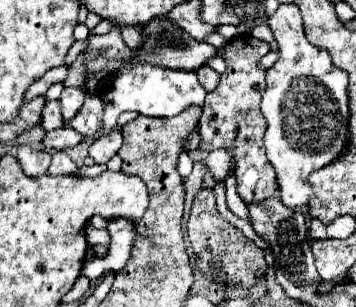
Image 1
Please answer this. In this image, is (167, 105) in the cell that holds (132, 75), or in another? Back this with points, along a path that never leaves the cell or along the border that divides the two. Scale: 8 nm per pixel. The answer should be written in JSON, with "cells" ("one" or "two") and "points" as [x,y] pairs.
{"cells":"one","points":[[128,88]]}

